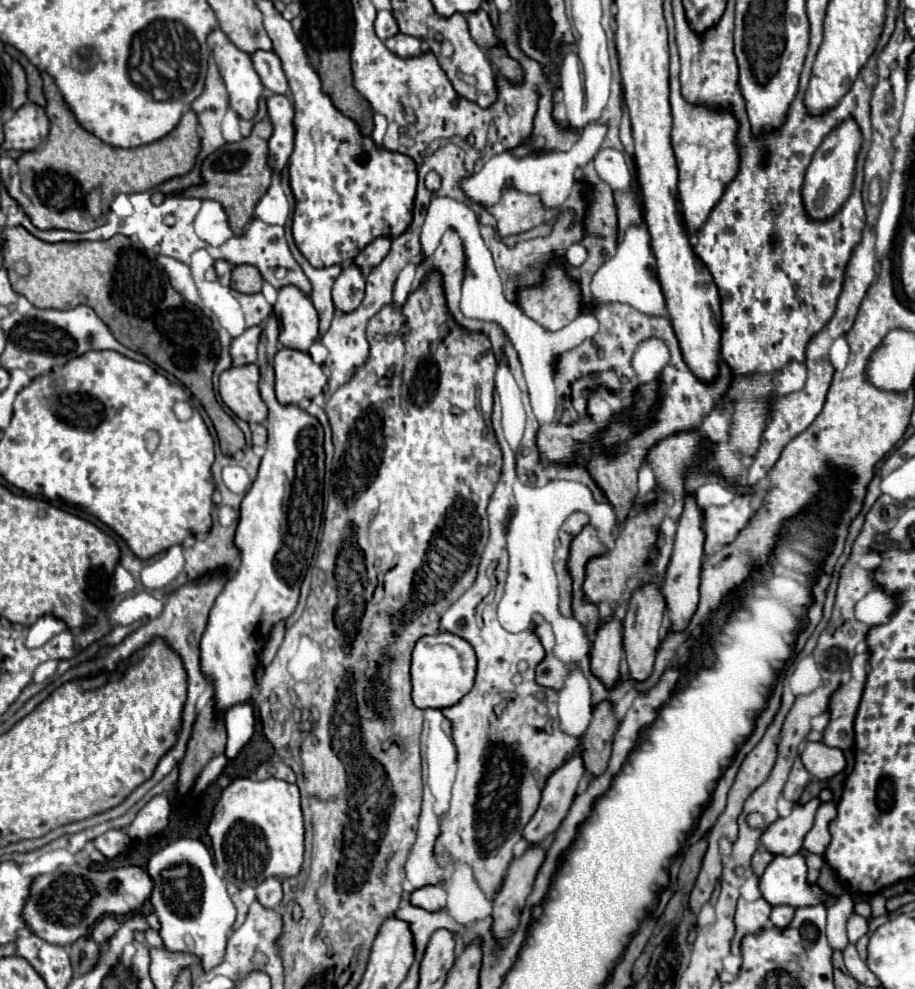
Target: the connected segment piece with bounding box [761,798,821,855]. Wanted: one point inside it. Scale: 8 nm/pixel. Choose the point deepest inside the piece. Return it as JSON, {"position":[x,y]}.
{"position":[785,837]}

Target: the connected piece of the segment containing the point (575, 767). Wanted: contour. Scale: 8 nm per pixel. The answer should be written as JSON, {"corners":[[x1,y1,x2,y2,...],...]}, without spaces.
{"corners":[[577,747,575,753,565,761,565,765,561,765,559,769,555,769,555,771,547,777,545,787,543,787,543,791,541,791,541,803,539,803,535,815,533,815,531,821,525,825,525,831,523,831,523,837,525,837,531,845,543,843,551,833,557,831,557,827,559,827,561,821,565,819,565,815,567,815,567,811,569,811,569,807,571,807,575,795,577,795,577,785,579,785,583,773,585,773,585,765,583,765,583,757,581,757,581,747]]}

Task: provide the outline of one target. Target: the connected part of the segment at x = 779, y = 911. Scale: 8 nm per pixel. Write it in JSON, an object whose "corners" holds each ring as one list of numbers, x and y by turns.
{"corners":[[781,905,781,907,773,907,773,911,771,911,771,923,775,925,775,927,787,927,789,923,791,923,791,919,793,919,793,913,795,913,795,909,793,907,789,907,789,905]]}

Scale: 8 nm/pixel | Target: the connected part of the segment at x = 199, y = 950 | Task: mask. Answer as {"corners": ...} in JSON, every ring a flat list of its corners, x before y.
{"corners":[[177,839,157,851,147,865,153,879,151,903,161,921,161,939,167,951,193,953,201,957,203,969,211,971,223,961,225,943,235,923,235,905,227,893,225,881,215,873,213,857,199,839]]}

